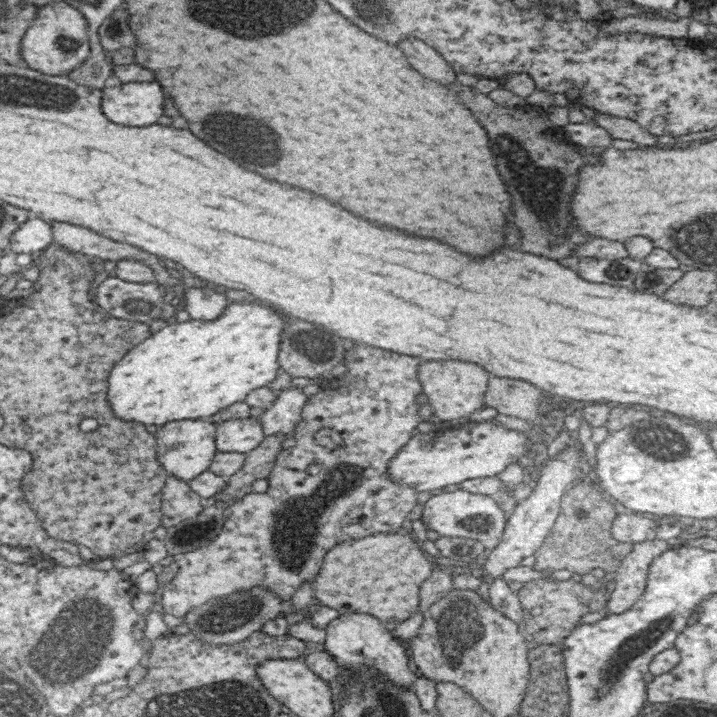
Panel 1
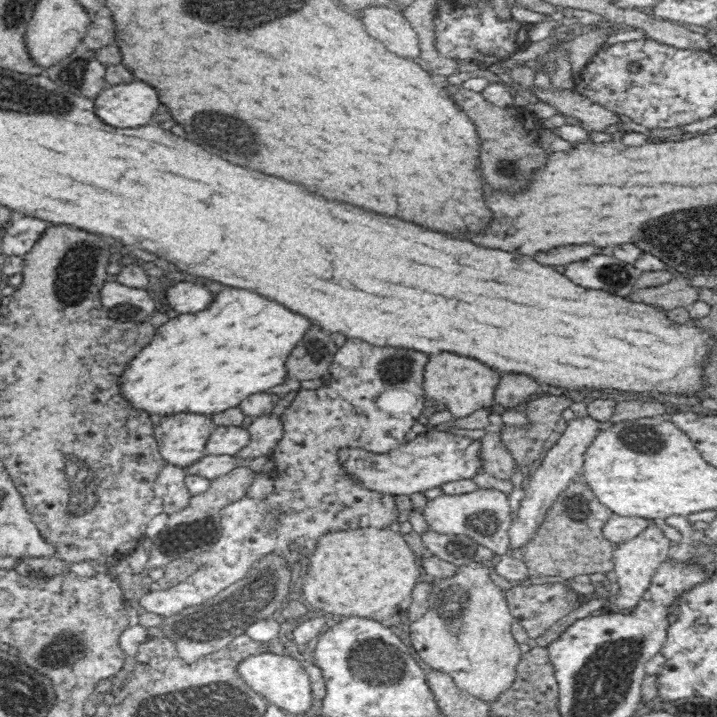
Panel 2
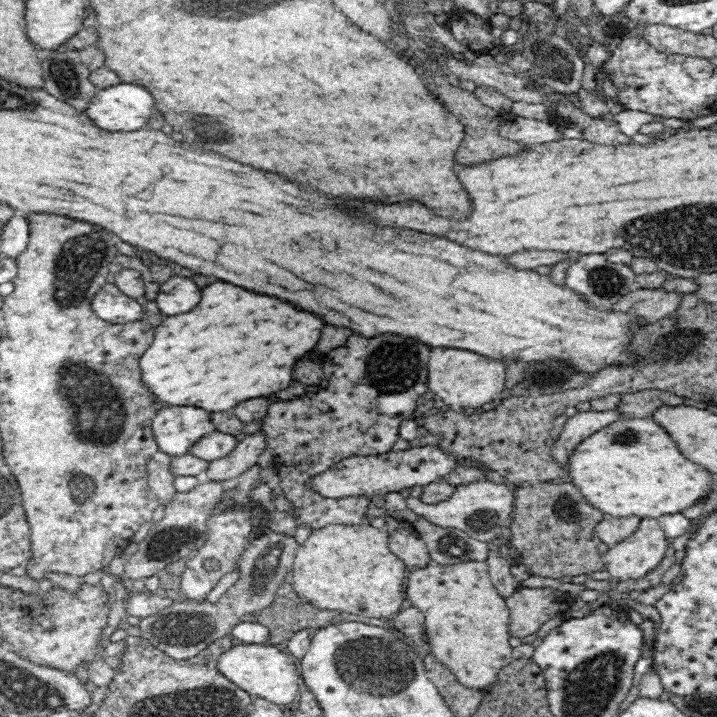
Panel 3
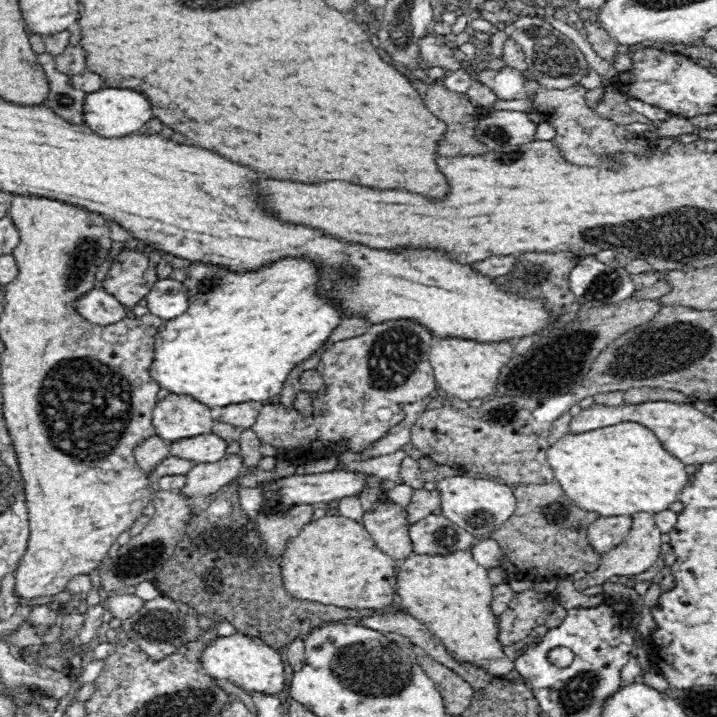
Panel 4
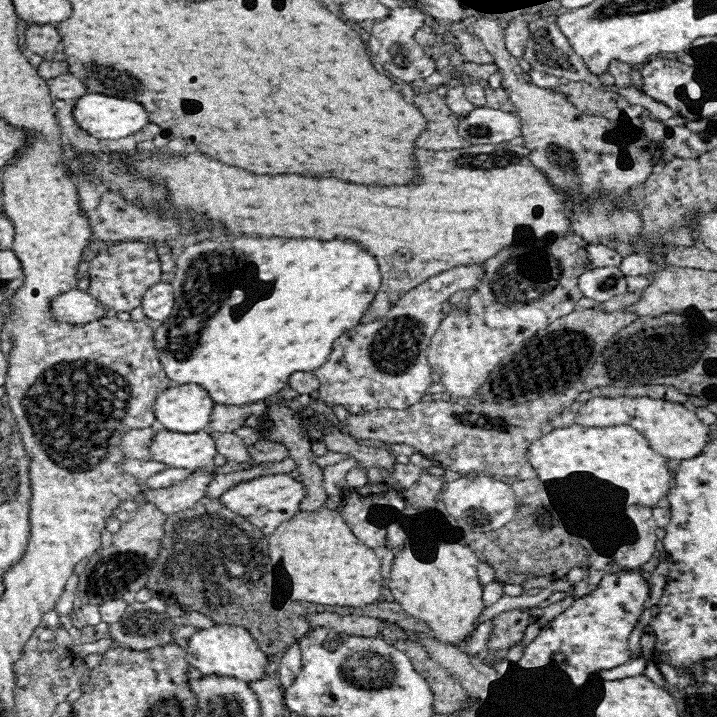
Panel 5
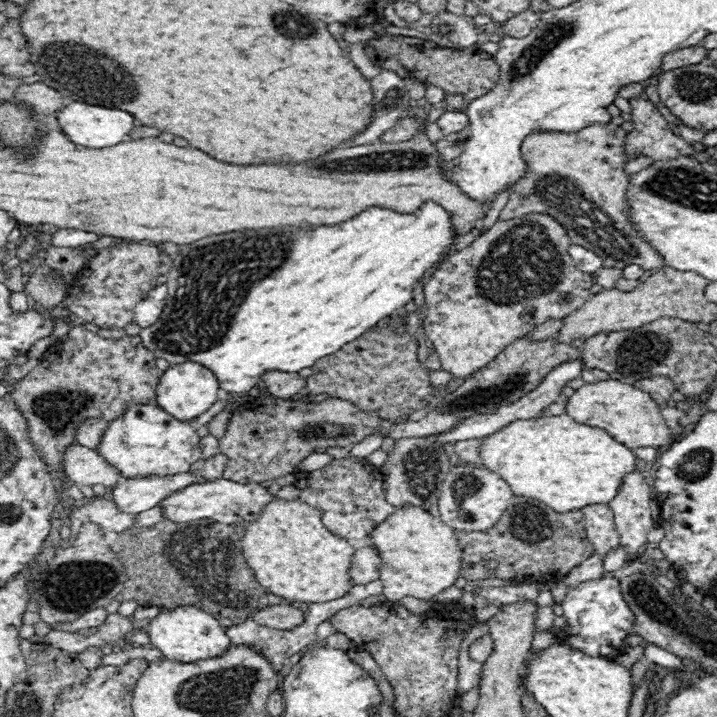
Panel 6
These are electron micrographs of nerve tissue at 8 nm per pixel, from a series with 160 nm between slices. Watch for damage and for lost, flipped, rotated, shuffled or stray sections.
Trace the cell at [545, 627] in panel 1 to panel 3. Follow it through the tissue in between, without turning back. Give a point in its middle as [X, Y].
[529, 608]

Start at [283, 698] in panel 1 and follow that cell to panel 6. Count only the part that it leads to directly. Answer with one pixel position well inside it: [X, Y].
[187, 635]

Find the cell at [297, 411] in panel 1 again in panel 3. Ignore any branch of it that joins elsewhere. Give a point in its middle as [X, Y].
[246, 455]

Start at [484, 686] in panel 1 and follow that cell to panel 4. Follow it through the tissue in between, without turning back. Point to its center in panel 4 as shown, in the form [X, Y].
[451, 594]

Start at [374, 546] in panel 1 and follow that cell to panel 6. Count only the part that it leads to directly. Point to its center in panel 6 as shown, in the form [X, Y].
[289, 550]

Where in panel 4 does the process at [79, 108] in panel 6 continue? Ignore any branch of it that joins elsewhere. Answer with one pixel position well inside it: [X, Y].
[110, 112]

